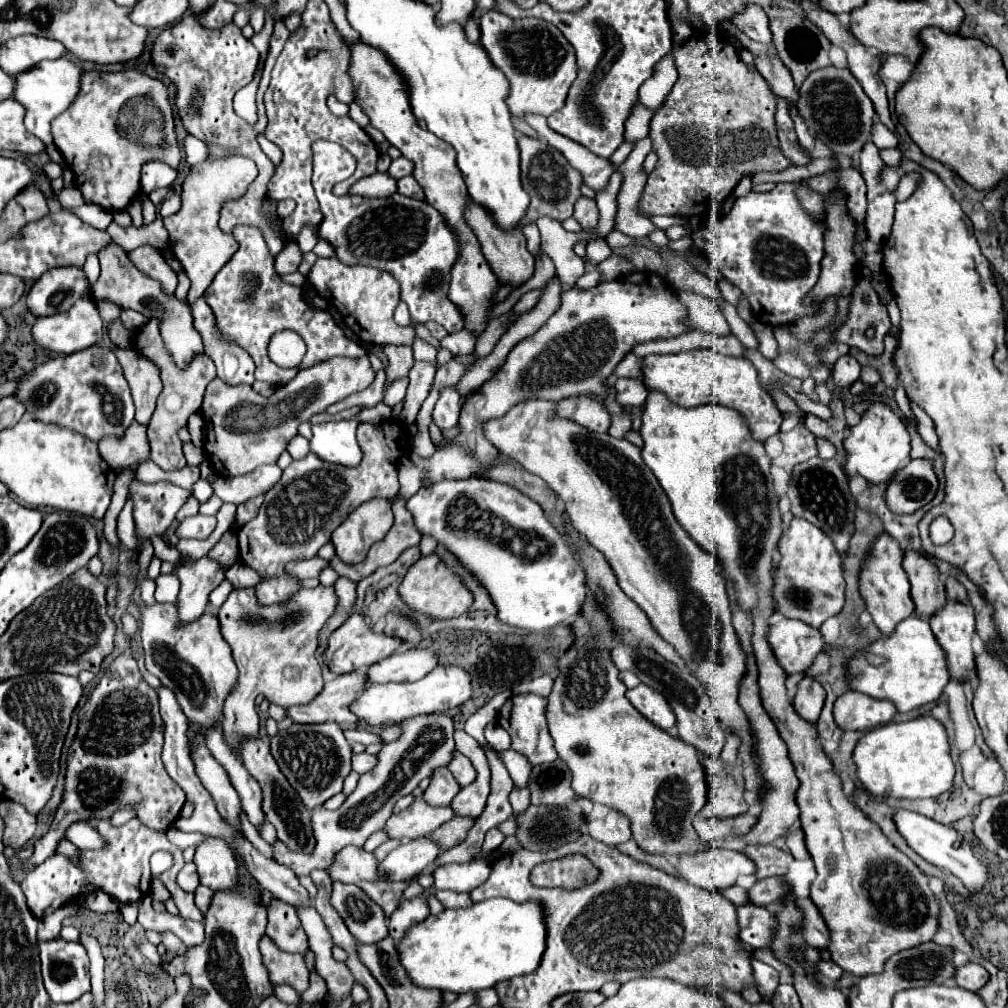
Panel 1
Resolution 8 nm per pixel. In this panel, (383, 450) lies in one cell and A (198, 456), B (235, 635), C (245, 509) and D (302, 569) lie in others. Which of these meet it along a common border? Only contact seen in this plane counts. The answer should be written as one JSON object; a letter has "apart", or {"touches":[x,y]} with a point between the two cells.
{"A":"apart","B":{"touches":[275,603]},"C":{"touches":[256,514]},"D":{"touches":[298,561]}}

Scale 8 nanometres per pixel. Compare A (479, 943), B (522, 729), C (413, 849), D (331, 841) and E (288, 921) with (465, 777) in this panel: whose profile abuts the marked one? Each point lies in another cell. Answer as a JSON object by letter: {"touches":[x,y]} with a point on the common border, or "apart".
{"A":"apart","B":"apart","C":"apart","D":{"touches":[451,759]},"E":"apart"}

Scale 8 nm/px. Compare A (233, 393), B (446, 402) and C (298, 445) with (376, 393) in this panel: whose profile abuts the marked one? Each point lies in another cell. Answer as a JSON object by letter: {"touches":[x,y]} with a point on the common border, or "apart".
{"A":{"touches":[352,394]},"B":"apart","C":"apart"}

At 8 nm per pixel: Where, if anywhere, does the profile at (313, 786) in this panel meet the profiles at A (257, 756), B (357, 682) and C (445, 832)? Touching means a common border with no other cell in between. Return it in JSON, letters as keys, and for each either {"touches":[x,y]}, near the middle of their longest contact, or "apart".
{"A":{"touches":[286,778]},"B":{"touches":[316,723]},"C":"apart"}

